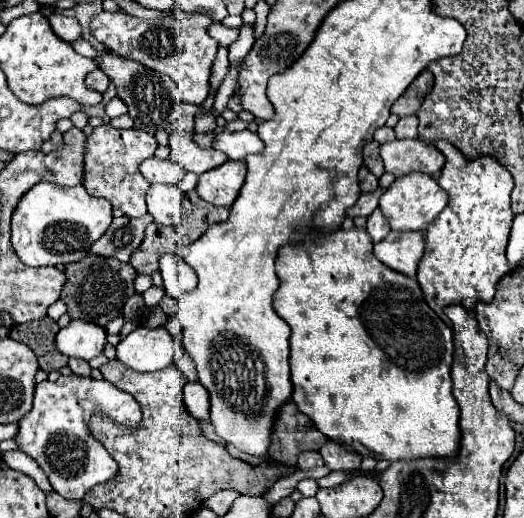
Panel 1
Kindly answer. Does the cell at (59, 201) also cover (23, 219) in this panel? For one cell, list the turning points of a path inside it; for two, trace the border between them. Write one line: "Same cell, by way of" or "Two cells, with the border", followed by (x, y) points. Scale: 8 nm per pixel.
Same cell, by way of (44, 218)

